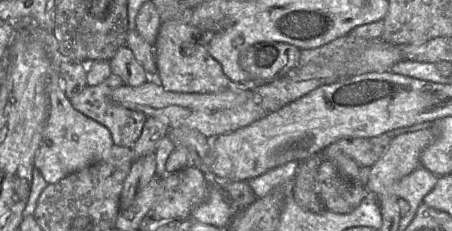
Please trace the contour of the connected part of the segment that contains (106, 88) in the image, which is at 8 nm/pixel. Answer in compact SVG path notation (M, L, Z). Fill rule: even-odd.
M111 74L99 85L87 85L69 101L75 110L104 125L110 131L115 145L132 148L142 133L147 116L142 112L127 109L112 100L112 92L122 85L123 80L118 75Z

